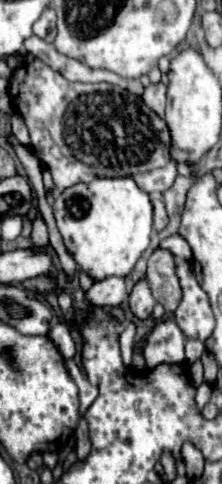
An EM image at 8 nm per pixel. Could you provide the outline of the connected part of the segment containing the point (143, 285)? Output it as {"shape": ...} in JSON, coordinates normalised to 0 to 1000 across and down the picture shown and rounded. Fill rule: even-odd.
{"shape":[[[622,581],[604,601],[586,605],[586,643],[595,643],[604,659],[631,659],[631,663],[667,659],[685,638],[694,638],[694,630],[703,630],[703,622],[694,622],[694,614],[676,605],[667,585],[658,581]]]}

